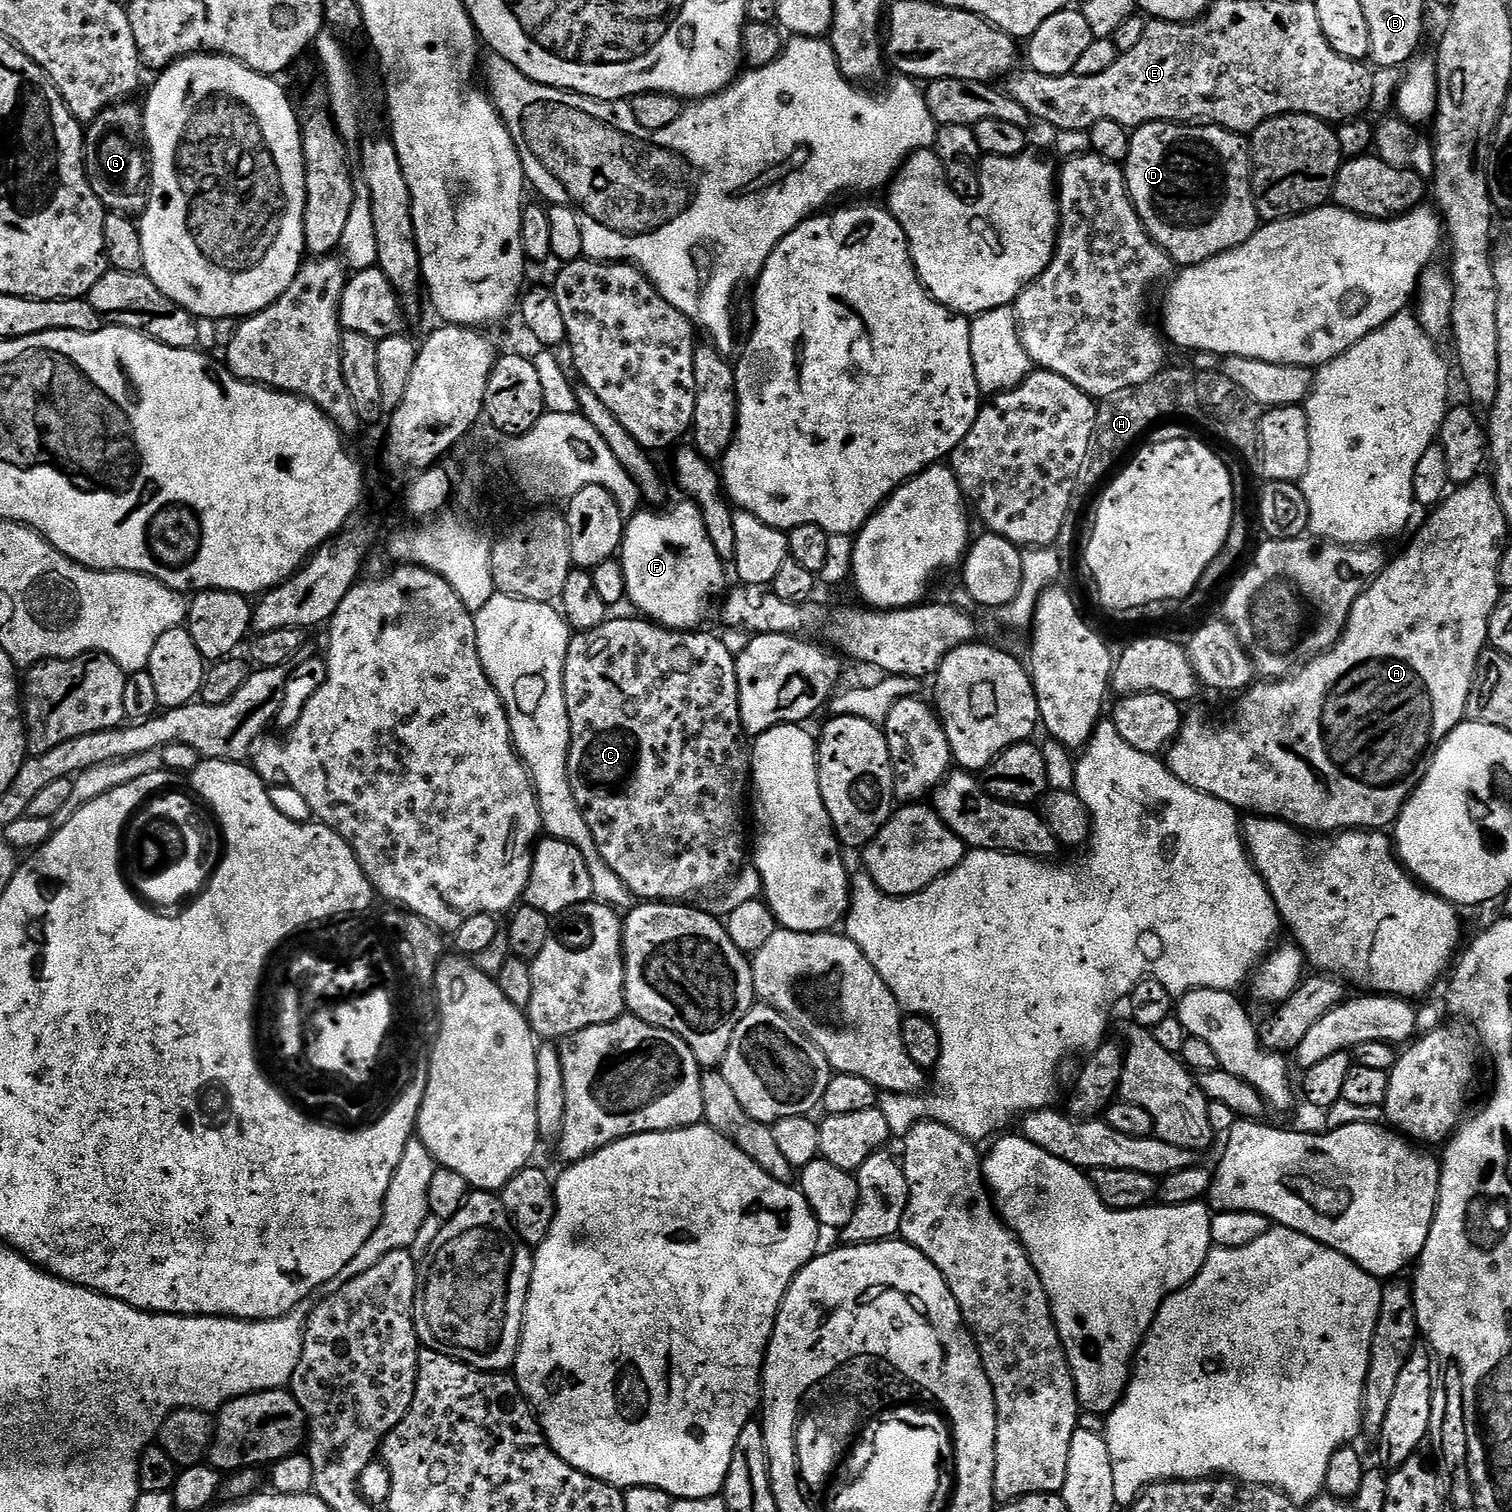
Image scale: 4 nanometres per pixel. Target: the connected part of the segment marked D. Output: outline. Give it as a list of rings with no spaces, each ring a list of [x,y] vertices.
[[[1189,122],[1144,124],[1130,135],[1130,154],[1124,159],[1124,181],[1128,196],[1153,242],[1171,258],[1173,265],[1201,264],[1231,248],[1237,248],[1256,233],[1261,223],[1252,197],[1250,148],[1238,132],[1227,132],[1216,124]]]

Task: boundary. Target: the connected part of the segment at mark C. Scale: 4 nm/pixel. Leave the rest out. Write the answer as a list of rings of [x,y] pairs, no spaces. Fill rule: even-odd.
[[[609,618],[594,630],[576,632],[568,647],[564,667],[564,697],[572,735],[568,747],[570,788],[574,790],[578,806],[584,809],[586,826],[590,826],[592,836],[596,839],[598,854],[606,866],[610,866],[610,870],[614,870],[614,874],[626,882],[633,897],[644,902],[684,902],[692,898],[688,896],[731,881],[746,860],[744,795],[747,797],[750,792],[752,758],[750,740],[740,717],[736,657],[726,650],[726,646],[722,646],[719,635],[711,636],[708,630],[673,632],[671,628],[662,628],[647,618],[635,619]]]

